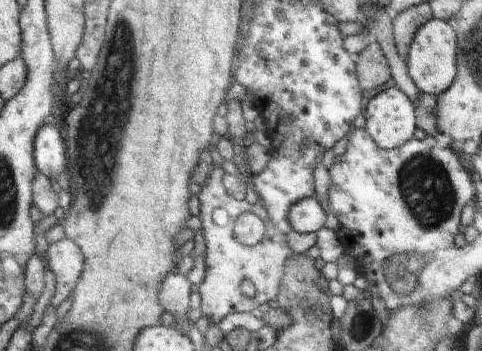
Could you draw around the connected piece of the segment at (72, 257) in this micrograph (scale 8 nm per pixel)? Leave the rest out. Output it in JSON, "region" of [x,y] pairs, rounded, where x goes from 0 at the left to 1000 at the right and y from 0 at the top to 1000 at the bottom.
{"region":[[[139,678],[102,701],[95,744],[108,772],[118,778],[118,843],[110,846],[106,866],[122,877],[160,826],[176,769],[176,724],[151,684]]]}

